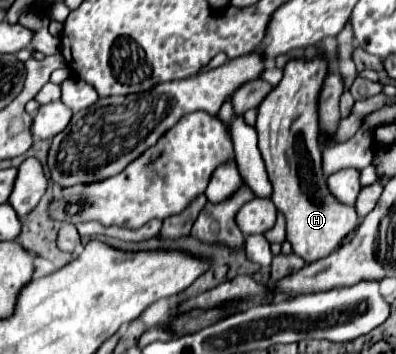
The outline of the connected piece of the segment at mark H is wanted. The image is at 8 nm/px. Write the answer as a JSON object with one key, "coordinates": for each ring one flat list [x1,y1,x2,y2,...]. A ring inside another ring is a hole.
{"coordinates":[[290,60,284,68,282,82,264,98,264,102,258,106,258,120,256,120,256,132,258,132,258,146,260,154,266,164,268,178,272,182,272,202,286,218,286,240,292,244,294,254,304,258,308,264,320,258,326,258,330,252,334,252,340,242,360,226,358,214,354,206,344,206,342,202,336,202,332,198,332,192,328,190,326,176,322,172,322,148,318,144,318,92,322,88,324,78,328,76,328,62,326,60]]}

